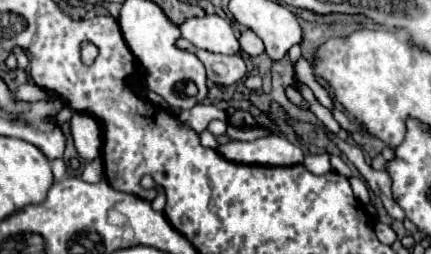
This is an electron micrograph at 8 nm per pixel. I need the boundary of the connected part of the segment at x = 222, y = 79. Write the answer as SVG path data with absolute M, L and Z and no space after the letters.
M180 41L180 45L188 51L192 51L206 67L208 81L218 83L218 85L234 85L246 75L246 65L240 55L216 55L210 51L196 49L188 45L186 41Z

